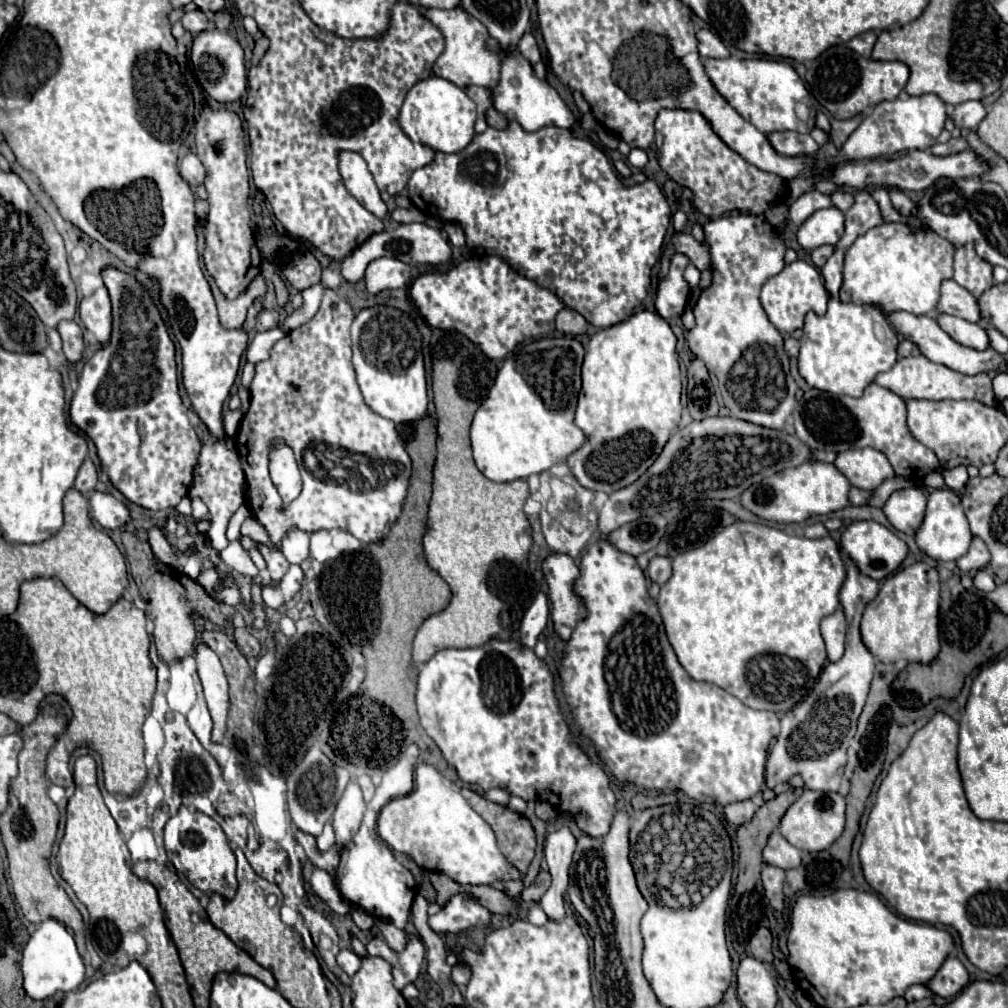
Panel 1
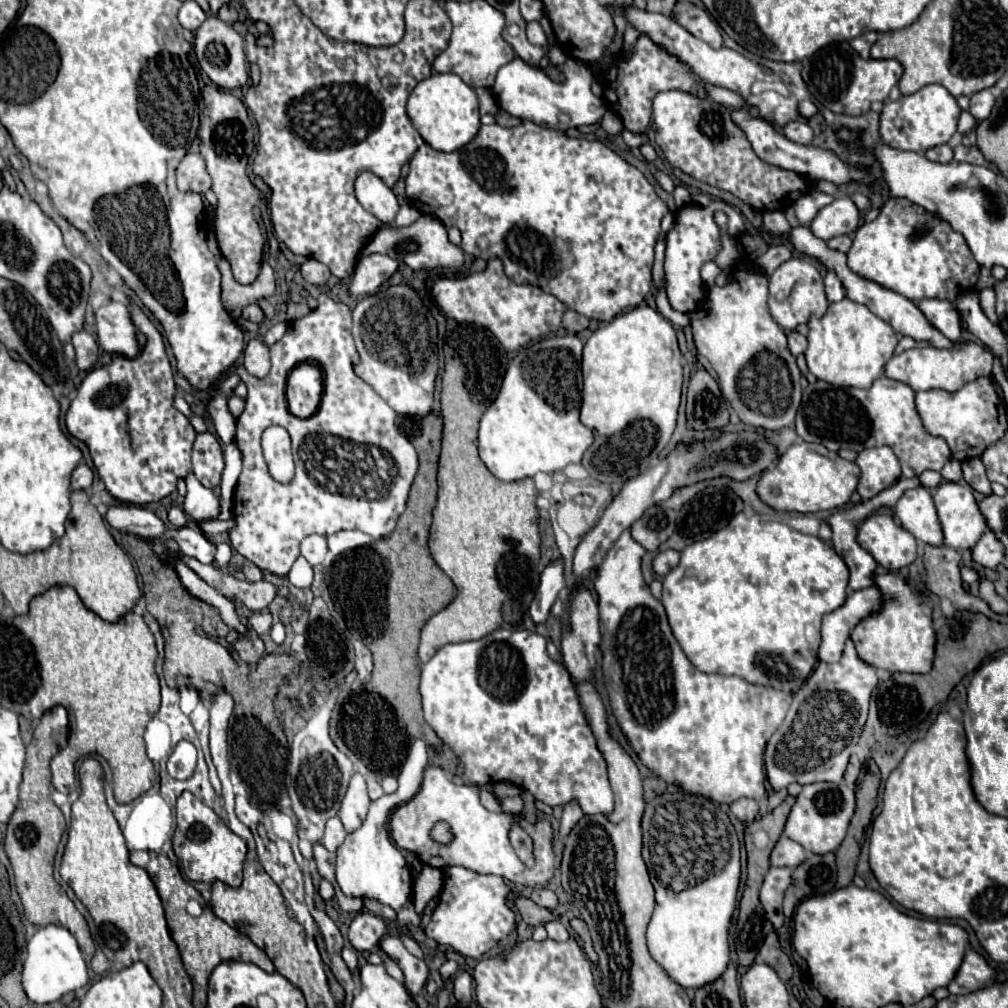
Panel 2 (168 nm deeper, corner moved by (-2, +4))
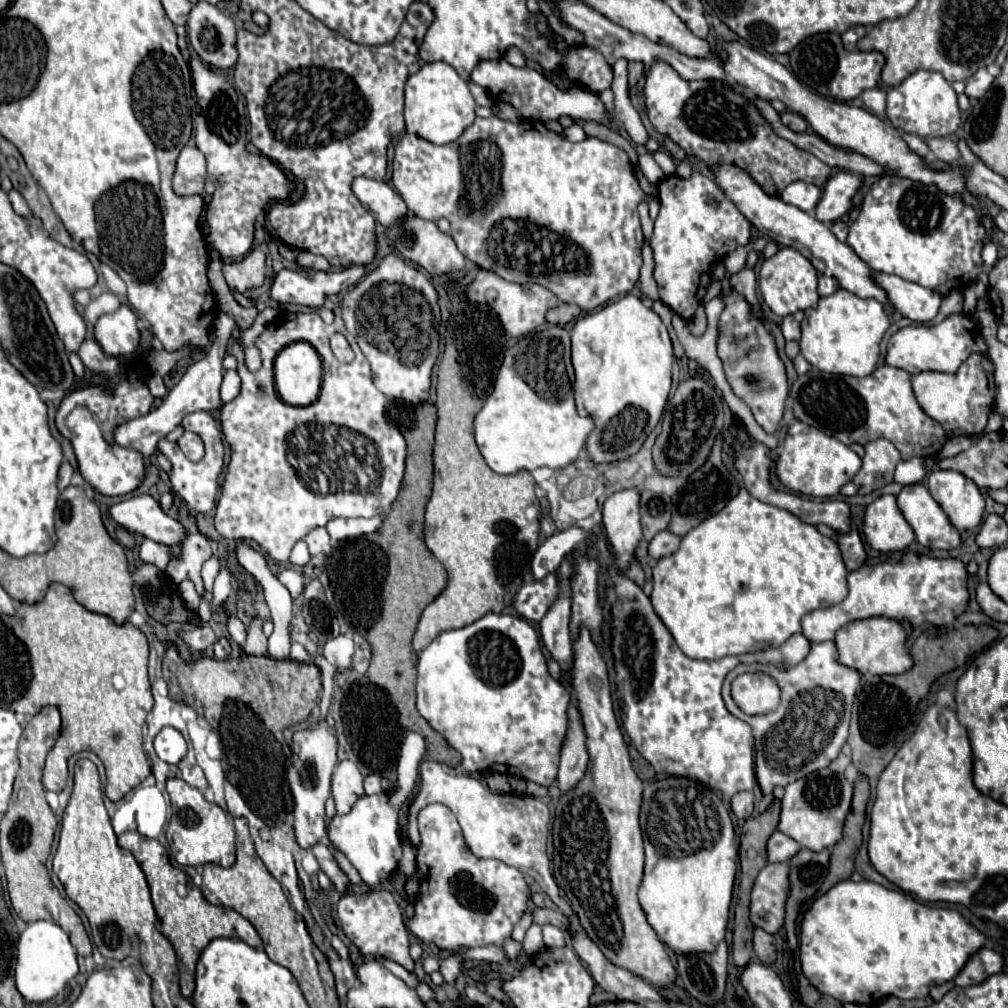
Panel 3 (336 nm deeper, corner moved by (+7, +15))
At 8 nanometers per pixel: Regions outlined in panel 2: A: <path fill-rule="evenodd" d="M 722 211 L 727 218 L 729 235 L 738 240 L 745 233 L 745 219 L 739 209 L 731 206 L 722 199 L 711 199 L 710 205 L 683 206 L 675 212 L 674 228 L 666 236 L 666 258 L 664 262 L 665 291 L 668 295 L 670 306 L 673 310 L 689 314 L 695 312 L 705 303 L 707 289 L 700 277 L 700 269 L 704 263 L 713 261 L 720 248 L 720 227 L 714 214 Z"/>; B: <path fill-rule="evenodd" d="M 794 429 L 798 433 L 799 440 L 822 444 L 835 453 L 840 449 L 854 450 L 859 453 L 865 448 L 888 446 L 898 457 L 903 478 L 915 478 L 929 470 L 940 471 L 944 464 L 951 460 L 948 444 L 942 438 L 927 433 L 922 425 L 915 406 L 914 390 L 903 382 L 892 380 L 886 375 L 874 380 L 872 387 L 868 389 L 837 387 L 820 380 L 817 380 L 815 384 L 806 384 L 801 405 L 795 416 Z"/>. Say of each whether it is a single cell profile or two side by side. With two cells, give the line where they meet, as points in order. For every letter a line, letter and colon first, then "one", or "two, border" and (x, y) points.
A: one
B: one

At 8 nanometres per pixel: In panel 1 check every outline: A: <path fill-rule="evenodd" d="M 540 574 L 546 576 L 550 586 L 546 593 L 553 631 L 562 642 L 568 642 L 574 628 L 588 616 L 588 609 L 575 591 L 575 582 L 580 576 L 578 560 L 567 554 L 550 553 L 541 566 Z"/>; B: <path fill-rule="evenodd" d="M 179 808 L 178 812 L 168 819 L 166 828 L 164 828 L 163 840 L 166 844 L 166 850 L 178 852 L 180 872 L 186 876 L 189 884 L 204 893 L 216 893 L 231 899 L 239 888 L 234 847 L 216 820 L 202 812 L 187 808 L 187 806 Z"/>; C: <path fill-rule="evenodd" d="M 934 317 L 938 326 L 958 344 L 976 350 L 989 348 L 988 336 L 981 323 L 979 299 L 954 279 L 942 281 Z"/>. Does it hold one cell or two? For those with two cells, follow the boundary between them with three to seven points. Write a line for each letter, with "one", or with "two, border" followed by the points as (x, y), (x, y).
A: one
B: one
C: two, border (935, 313), (950, 313), (968, 321), (980, 323)

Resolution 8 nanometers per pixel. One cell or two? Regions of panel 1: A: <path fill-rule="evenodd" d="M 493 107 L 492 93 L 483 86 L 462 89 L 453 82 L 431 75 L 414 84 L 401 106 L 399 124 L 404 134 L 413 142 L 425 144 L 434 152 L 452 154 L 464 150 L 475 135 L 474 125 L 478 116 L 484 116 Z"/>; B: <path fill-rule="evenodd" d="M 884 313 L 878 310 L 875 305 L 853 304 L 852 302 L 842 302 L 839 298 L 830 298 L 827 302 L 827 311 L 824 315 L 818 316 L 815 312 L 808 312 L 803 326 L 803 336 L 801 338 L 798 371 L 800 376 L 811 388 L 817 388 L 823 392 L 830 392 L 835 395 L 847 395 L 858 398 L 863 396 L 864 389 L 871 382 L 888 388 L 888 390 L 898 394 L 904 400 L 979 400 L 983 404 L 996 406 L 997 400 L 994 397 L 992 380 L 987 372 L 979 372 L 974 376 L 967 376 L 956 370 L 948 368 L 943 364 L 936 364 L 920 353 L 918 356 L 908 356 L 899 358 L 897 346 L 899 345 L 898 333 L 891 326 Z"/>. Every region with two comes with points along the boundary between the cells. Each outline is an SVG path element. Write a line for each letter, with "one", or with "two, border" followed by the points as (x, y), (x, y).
A: two, border (465, 89), (464, 91), (475, 104), (478, 115)
B: two, border (899, 359), (885, 371), (881, 371), (873, 379), (874, 381)

